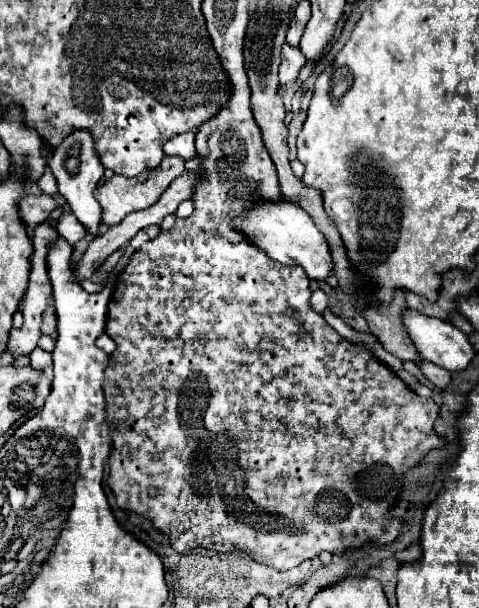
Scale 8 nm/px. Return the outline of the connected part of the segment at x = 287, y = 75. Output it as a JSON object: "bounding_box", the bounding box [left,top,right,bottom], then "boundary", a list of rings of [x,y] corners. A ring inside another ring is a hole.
{"bounding_box":[280,42,306,86],"boundary":[[[288,42],[282,48],[282,66],[280,66],[280,86],[292,82],[298,78],[300,68],[306,64],[306,58],[302,58],[302,50],[290,46]]]}

